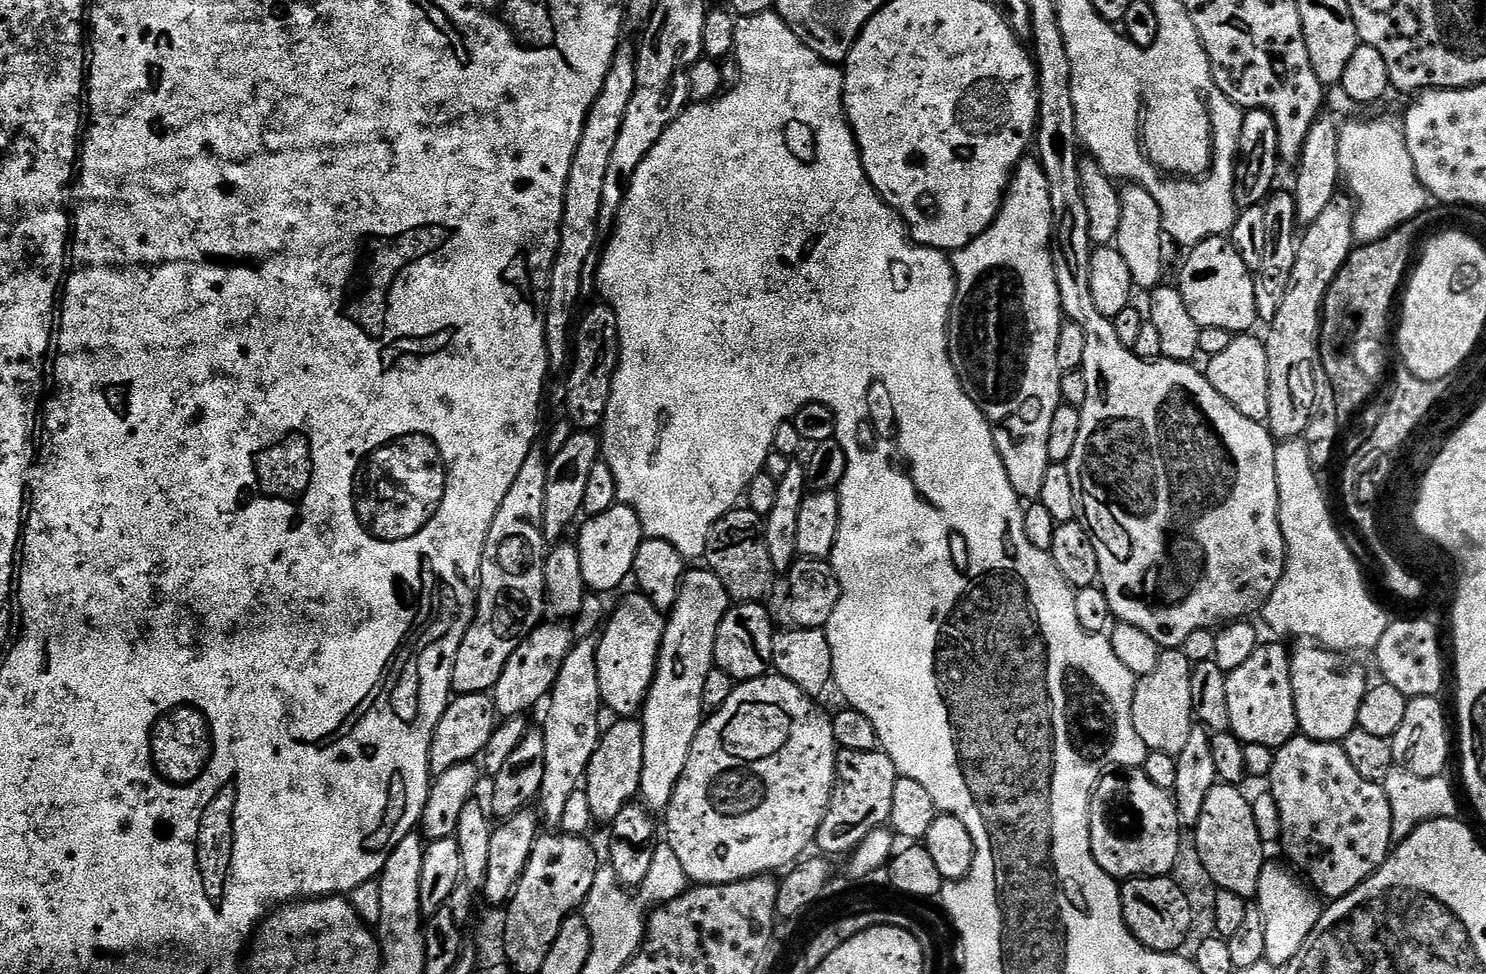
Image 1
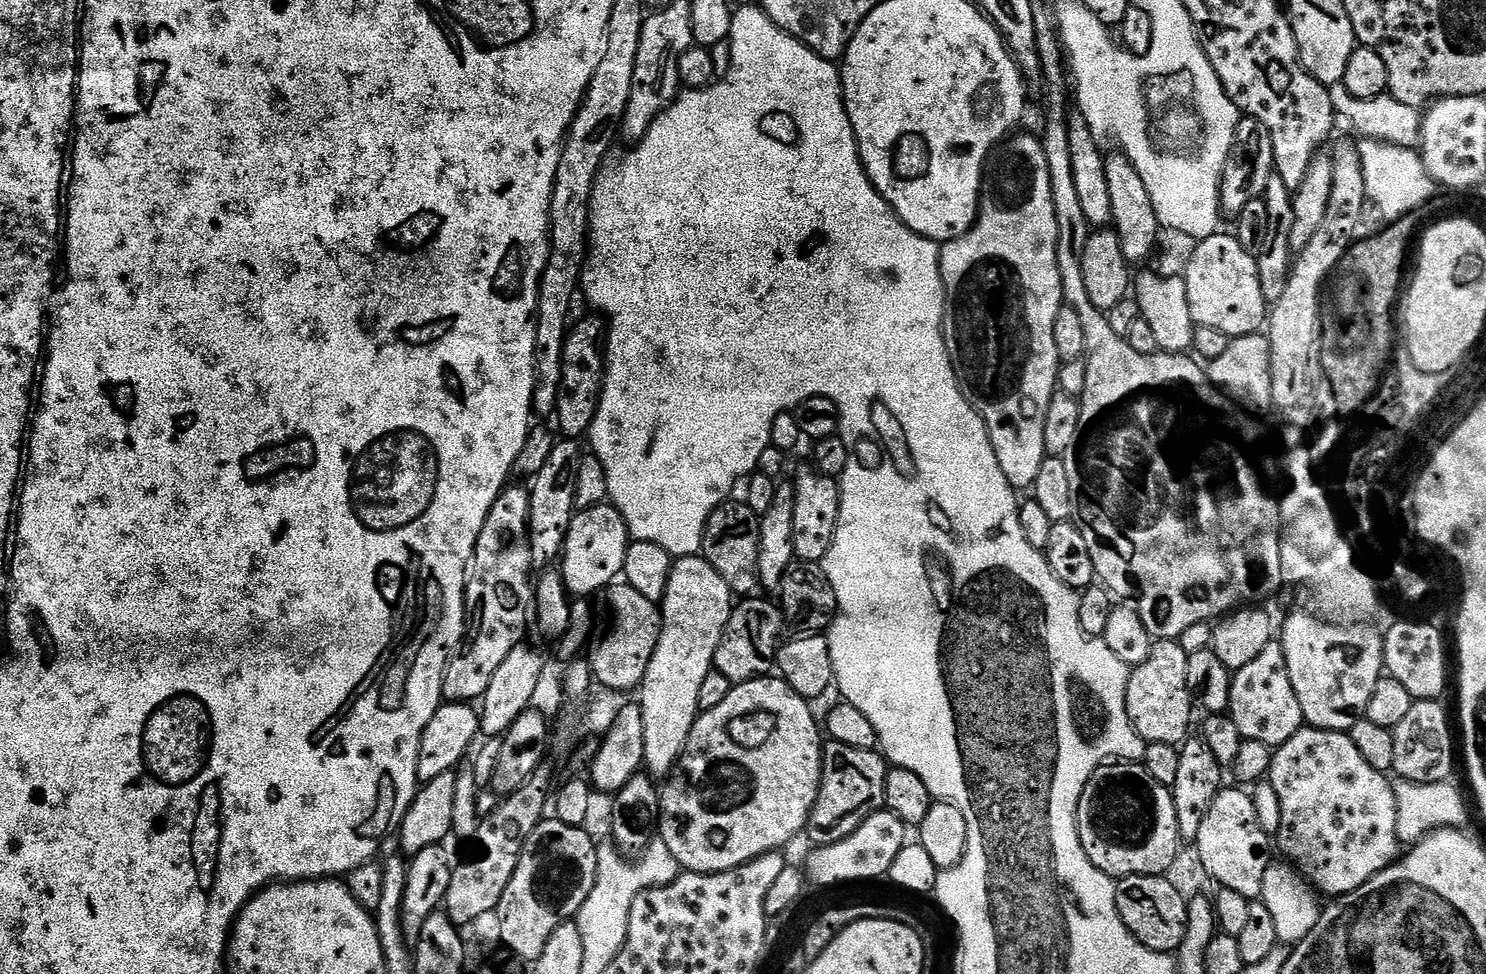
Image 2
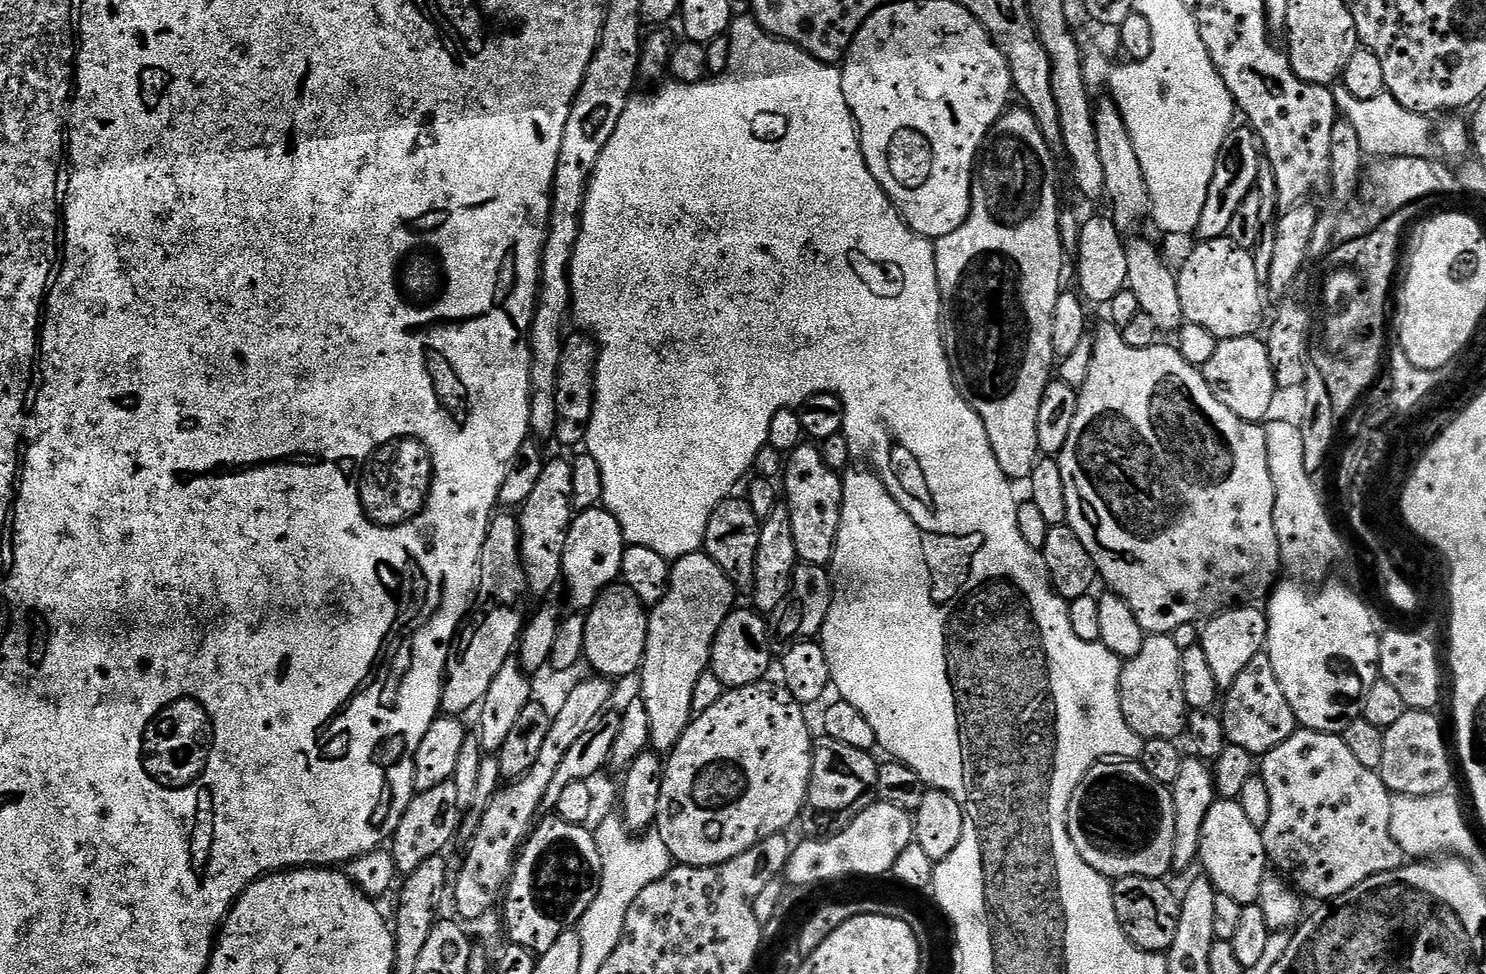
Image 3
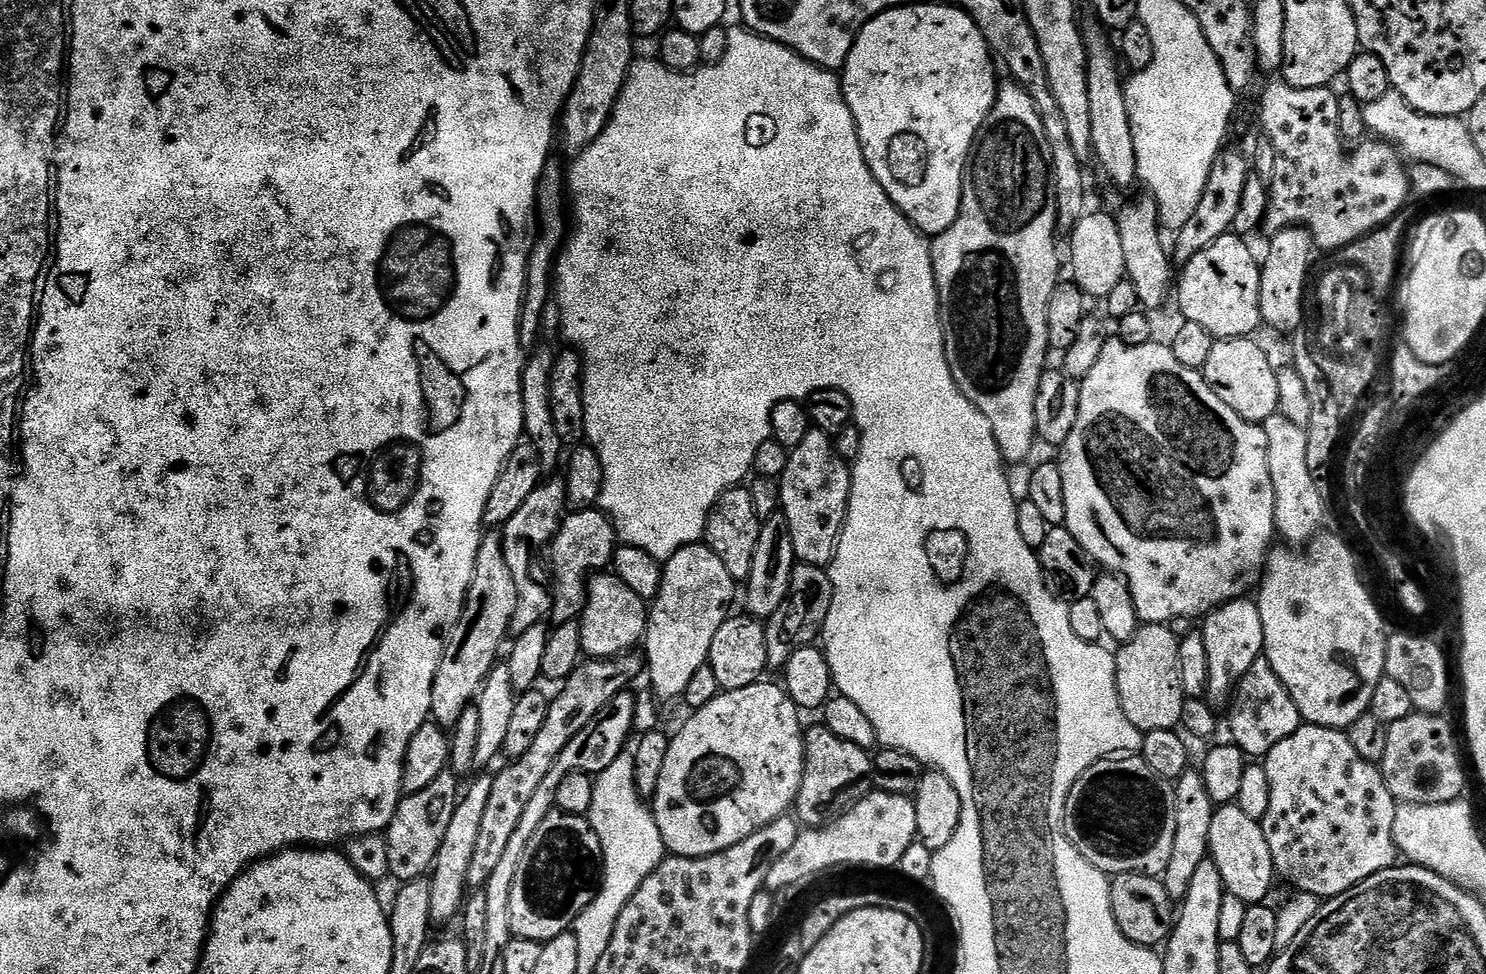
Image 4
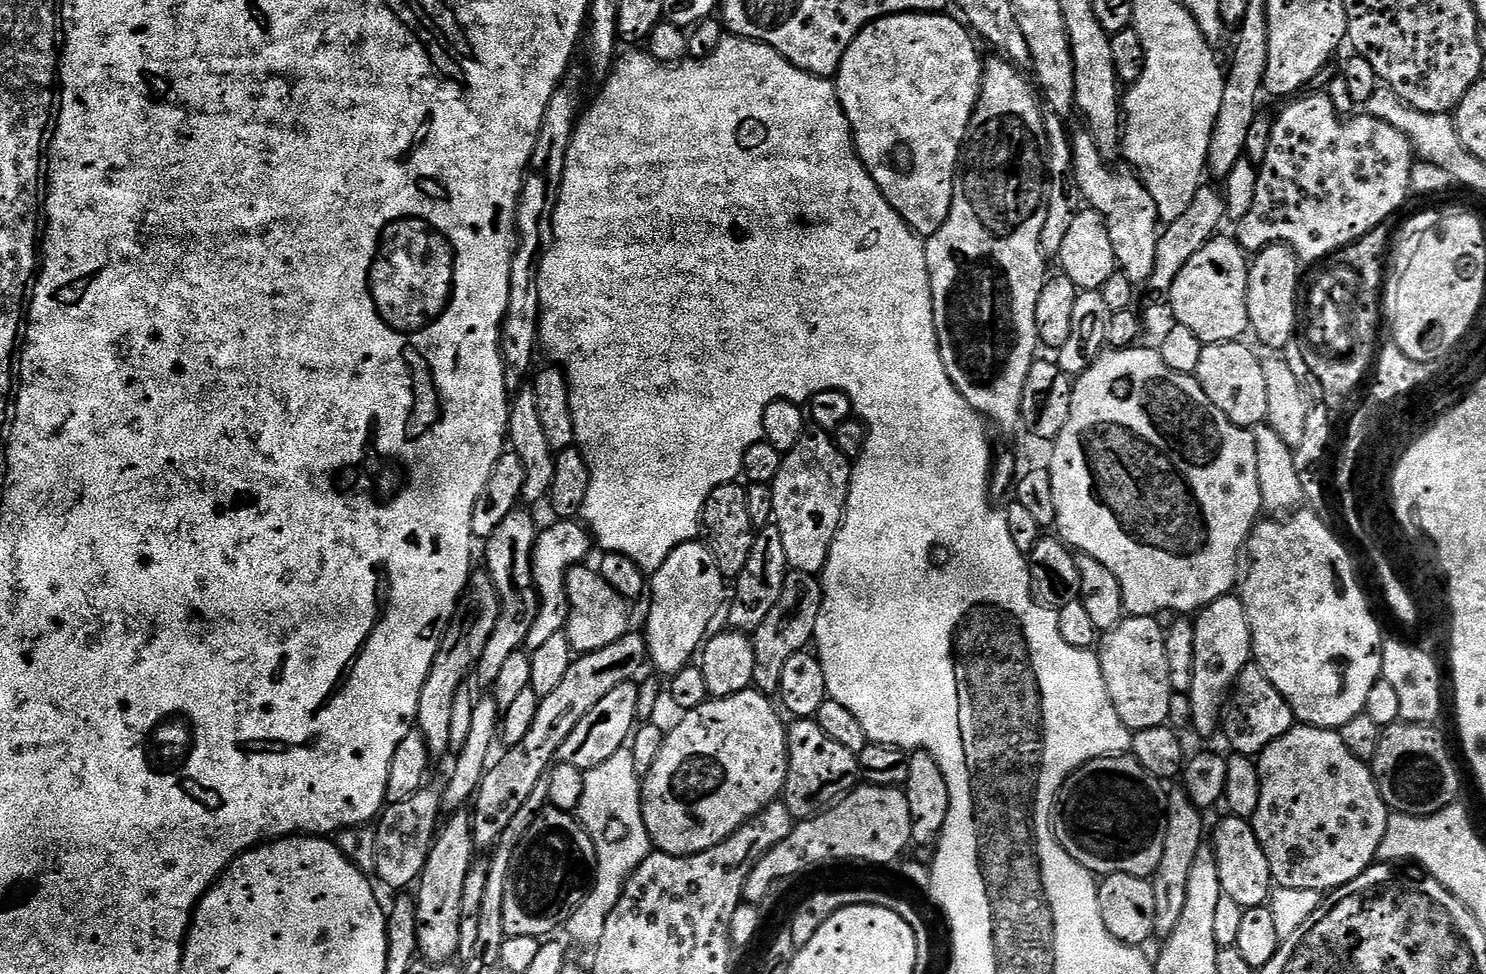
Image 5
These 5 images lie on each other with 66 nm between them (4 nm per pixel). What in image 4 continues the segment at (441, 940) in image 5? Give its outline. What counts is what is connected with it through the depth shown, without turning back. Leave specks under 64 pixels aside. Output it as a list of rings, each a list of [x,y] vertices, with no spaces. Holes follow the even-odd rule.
[[[480,774],[480,777],[469,786],[468,793],[465,796],[463,793],[456,801],[454,818],[450,818],[446,838],[442,838],[442,846],[438,850],[436,863],[432,865],[430,873],[432,882],[430,888],[430,914],[433,921],[452,920],[455,916],[457,919],[458,913],[466,903],[470,858],[474,858],[474,845],[478,842],[478,830],[482,826],[482,814],[486,810],[486,798],[490,798],[491,785],[492,776]]]

